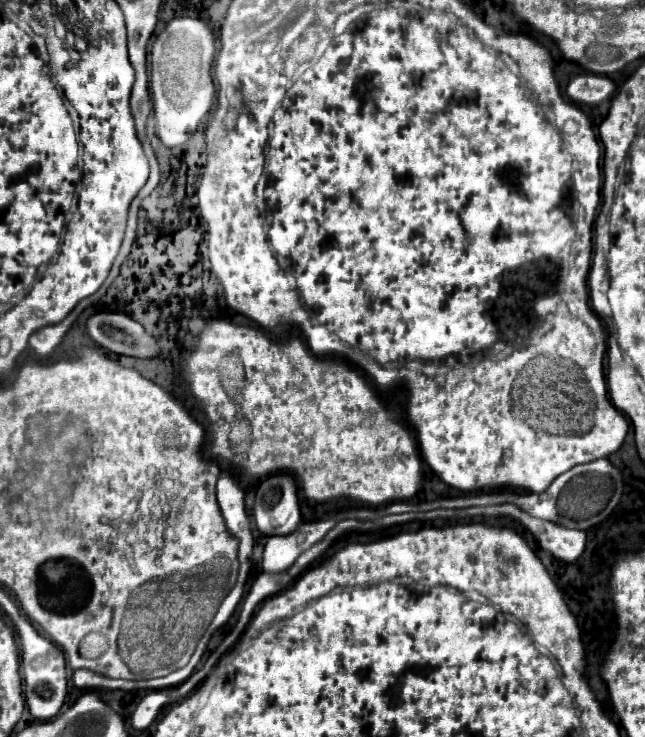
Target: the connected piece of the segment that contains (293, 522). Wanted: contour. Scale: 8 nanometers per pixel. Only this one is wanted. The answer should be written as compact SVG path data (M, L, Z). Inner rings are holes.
M268 476L260 482L254 522L264 536L288 536L300 524L300 504L292 476Z

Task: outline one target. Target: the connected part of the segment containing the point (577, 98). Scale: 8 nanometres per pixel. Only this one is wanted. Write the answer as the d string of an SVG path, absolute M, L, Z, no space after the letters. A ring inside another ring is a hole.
M578 74L572 78L566 86L566 94L574 104L586 104L586 106L598 106L602 100L608 100L614 96L614 82L608 76L600 74Z

